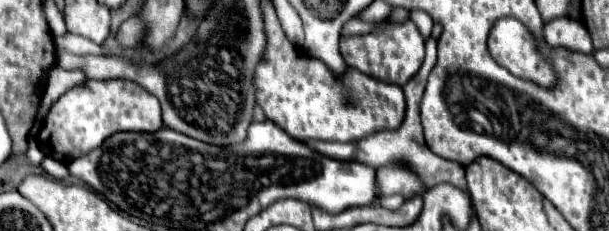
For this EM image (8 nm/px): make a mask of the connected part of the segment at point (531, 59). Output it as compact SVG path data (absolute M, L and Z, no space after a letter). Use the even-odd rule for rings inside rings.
M500 19L490 31L488 49L490 55L512 75L540 85L552 85L554 71L544 59L538 59L536 41L520 21ZM532 65L540 65L540 69L532 73Z

